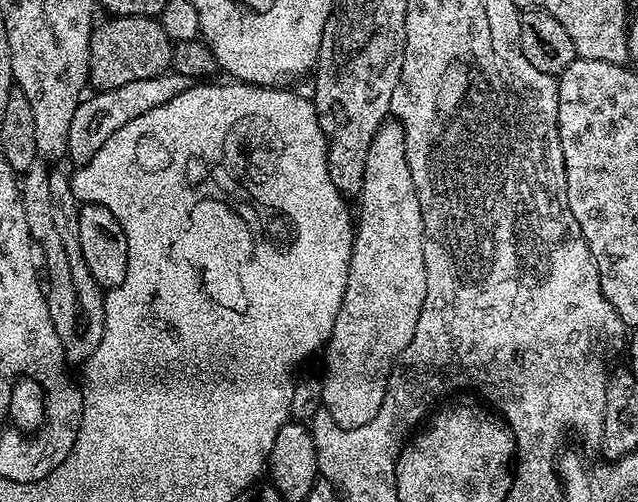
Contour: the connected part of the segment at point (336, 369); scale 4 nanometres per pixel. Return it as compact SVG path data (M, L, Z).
M387 119L385 124L380 126L380 130L372 138L372 146L368 148L368 158L364 166L364 182L360 193L362 199L362 209L356 212L356 231L354 233L354 253L350 255L350 269L348 270L348 282L344 290L344 298L340 302L340 310L336 314L336 322L332 326L330 339L324 345L326 352L326 373L321 373L320 379L323 386L322 408L324 412L331 416L338 423L339 429L355 428L364 426L364 422L372 422L382 406L384 394L386 393L387 382L390 380L390 372L394 367L402 351L406 349L409 342L416 334L416 322L419 321L421 310L424 306L424 294L426 293L426 271L424 270L424 222L420 214L420 198L416 194L416 186L412 182L412 170L408 170L406 161L406 147L404 146L404 130L397 120Z

